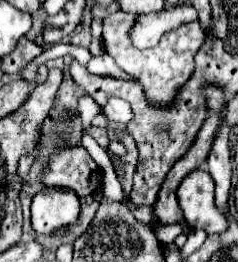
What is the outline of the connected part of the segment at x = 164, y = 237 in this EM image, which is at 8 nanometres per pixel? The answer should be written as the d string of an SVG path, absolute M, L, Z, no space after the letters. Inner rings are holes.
M173 226L173 230L156 230L157 239L162 244L174 242L175 238L182 233L180 226Z

